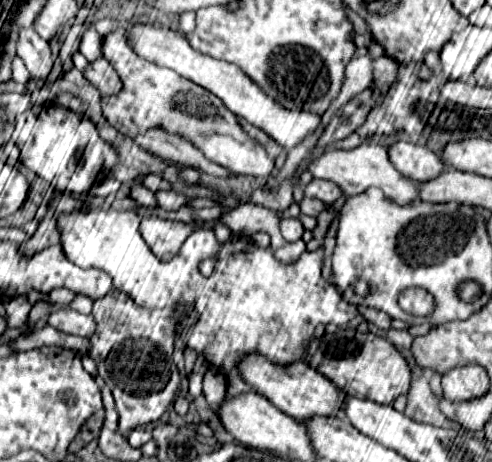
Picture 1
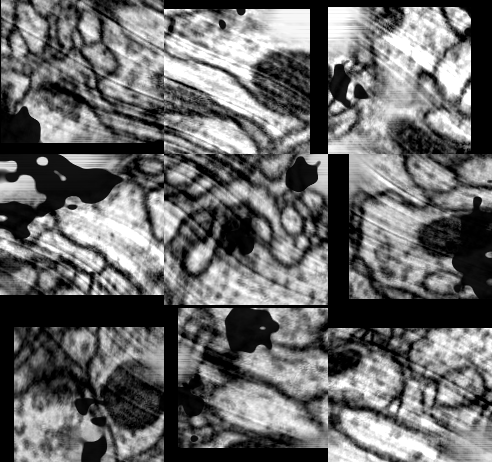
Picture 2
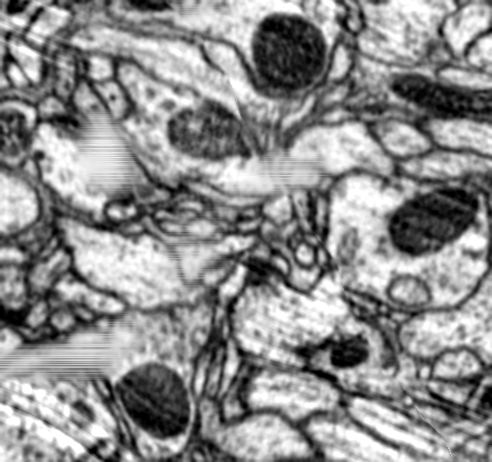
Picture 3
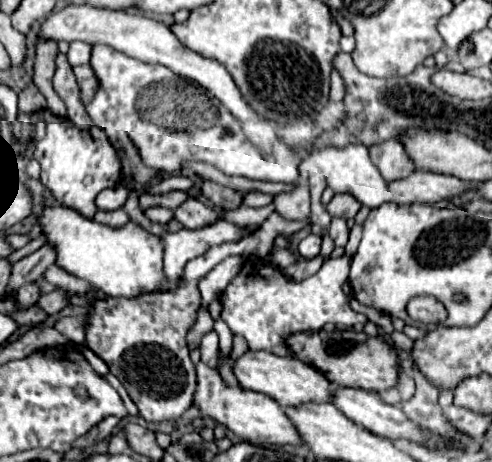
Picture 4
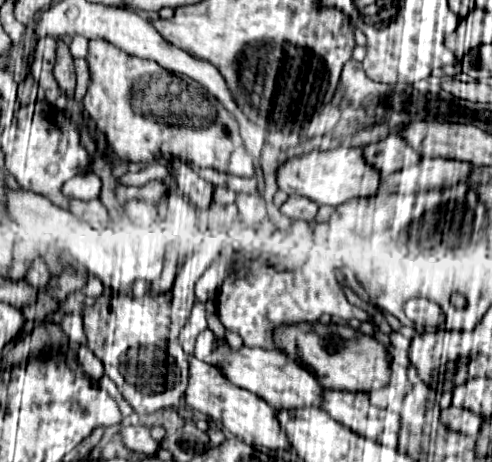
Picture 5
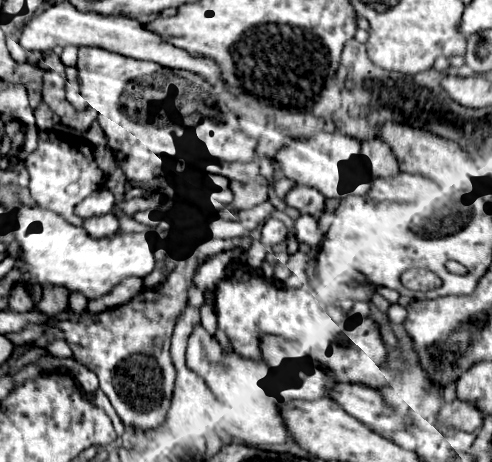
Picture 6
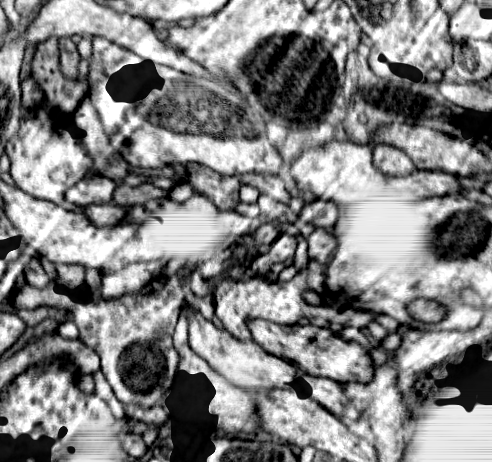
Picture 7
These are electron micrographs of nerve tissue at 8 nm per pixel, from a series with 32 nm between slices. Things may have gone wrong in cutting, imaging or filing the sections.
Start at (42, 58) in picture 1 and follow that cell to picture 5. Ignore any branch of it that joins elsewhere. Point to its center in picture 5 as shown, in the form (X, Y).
(16, 30)

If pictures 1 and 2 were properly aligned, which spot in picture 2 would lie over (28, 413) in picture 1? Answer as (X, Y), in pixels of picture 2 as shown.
(31, 455)

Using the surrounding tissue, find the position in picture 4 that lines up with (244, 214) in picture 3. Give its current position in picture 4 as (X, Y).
(249, 200)

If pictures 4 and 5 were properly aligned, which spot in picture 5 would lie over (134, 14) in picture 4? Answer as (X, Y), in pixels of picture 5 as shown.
(123, 9)

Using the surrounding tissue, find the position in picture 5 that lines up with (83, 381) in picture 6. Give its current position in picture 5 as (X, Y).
(88, 367)

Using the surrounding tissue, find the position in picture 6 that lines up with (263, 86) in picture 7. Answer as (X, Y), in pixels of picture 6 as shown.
(243, 72)

